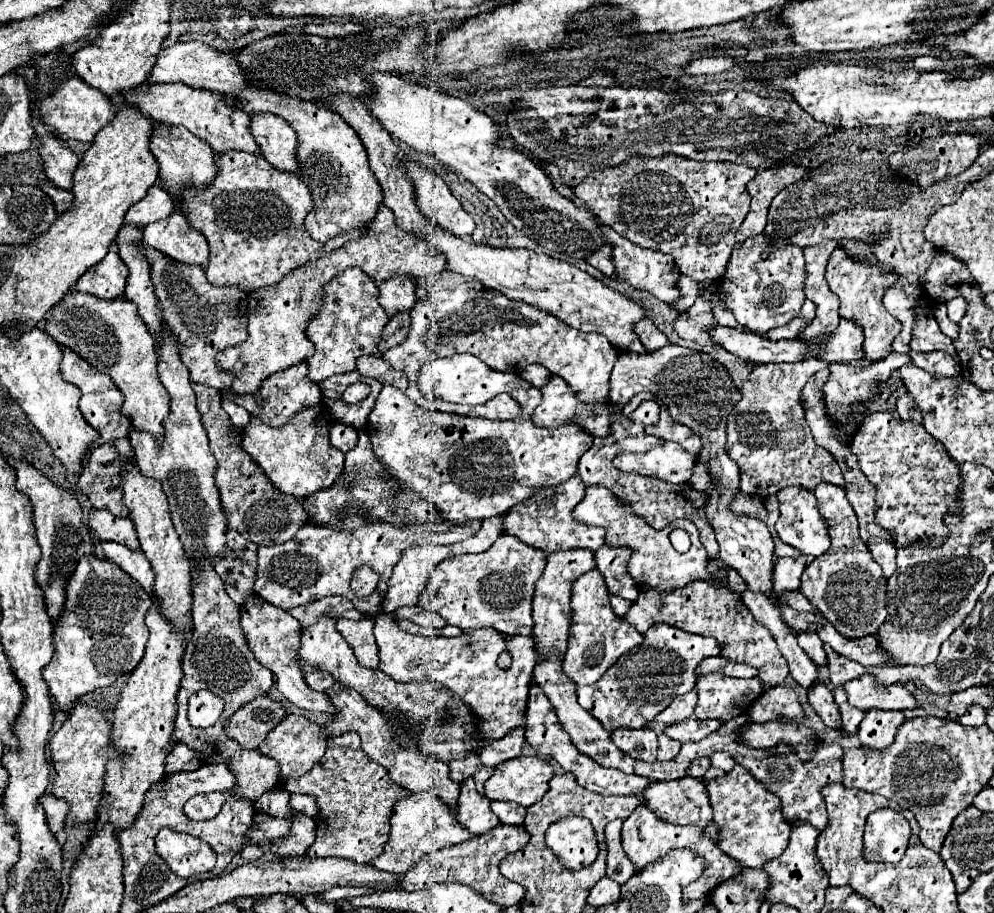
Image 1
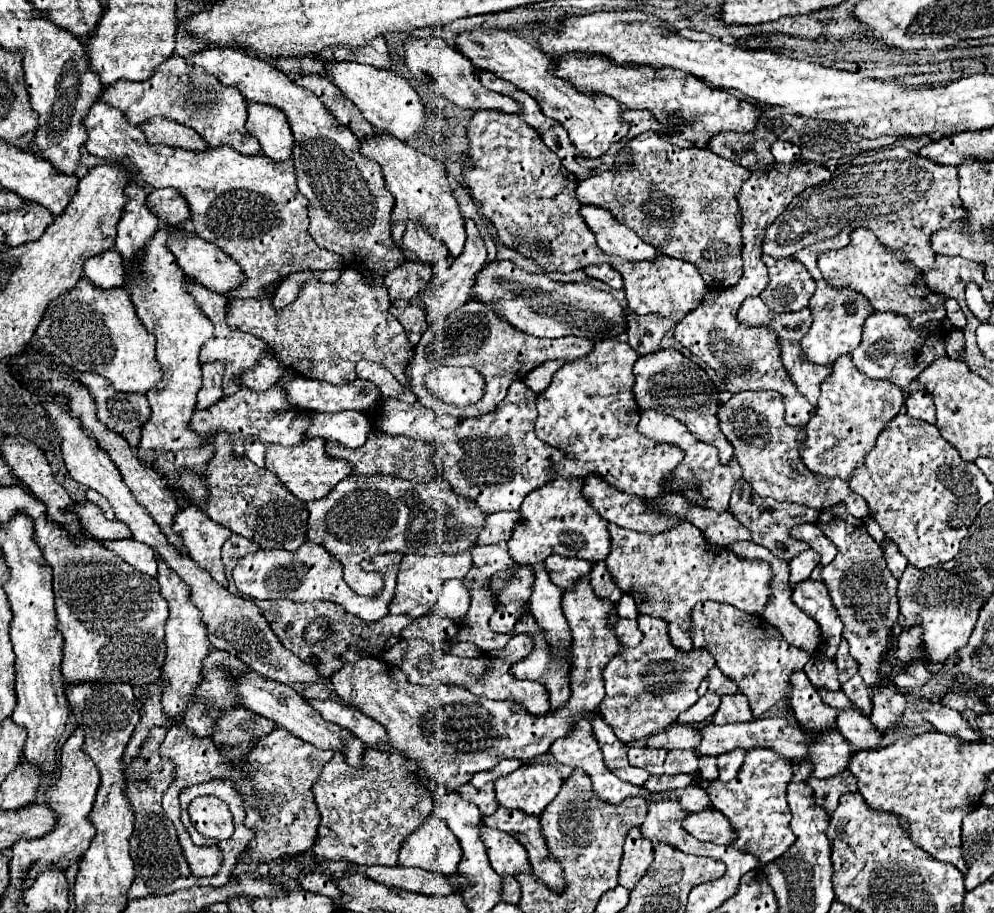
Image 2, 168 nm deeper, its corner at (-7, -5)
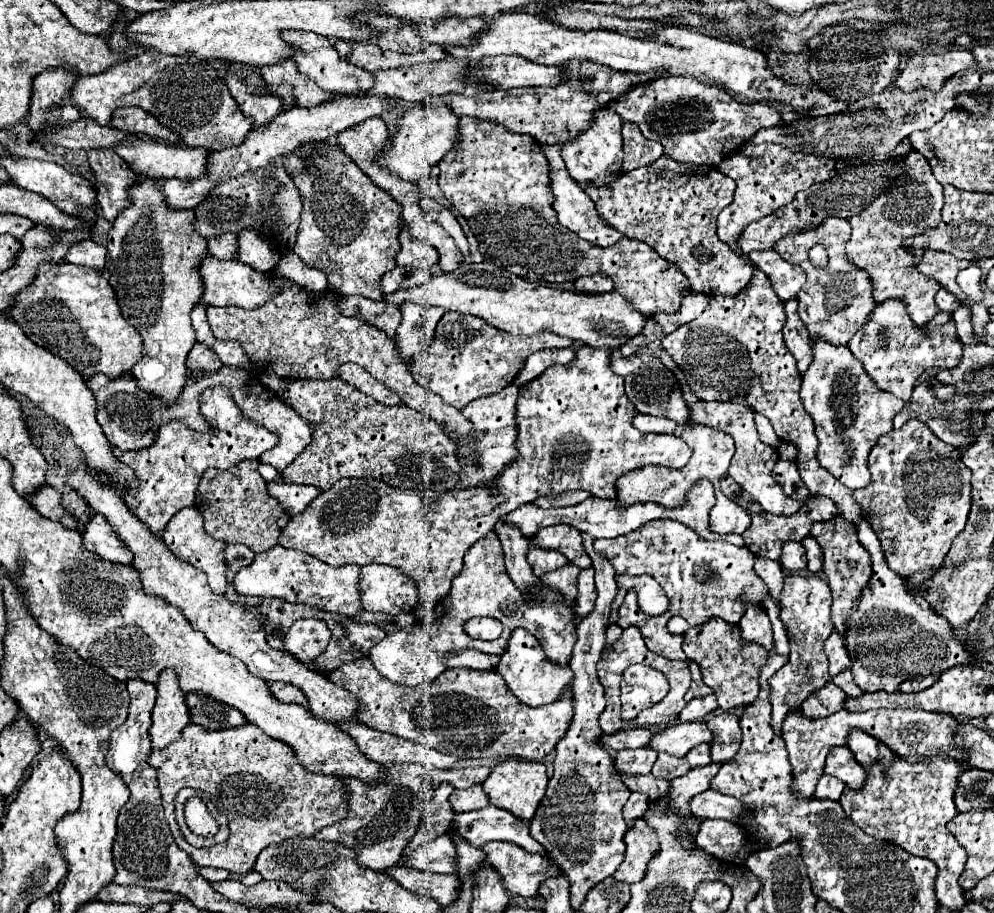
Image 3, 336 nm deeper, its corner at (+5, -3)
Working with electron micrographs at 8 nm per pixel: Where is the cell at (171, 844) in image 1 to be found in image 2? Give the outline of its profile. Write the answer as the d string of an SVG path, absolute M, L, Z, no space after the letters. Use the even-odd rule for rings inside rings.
M172 725L162 747L160 755L170 759L176 767L174 783L164 793L164 813L172 819L178 829L178 839L184 849L184 857L188 861L188 831L180 821L180 805L178 795L184 787L204 783L210 779L228 779L234 783L236 791L240 791L246 809L246 827L254 831L254 839L248 843L244 851L246 863L270 863L280 857L298 855L308 851L314 845L320 813L312 795L312 785L320 777L324 765L332 759L334 751L318 749L306 741L300 741L290 731L276 727L272 733L260 737L252 749L240 759L226 759L220 747L210 737L192 735L186 727Z

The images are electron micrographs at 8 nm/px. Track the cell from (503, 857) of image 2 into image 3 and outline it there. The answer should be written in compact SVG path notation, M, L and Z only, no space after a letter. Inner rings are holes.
M486 843L486 861L500 875L500 883L514 895L538 897L538 885L556 873L544 855L532 855L512 843Z

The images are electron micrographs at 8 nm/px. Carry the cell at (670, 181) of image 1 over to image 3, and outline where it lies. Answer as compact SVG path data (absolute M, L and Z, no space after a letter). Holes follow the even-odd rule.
M662 155L654 163L628 171L608 185L602 187L596 187L592 183L578 183L578 185L596 203L600 215L608 223L612 223L614 229L620 229L620 233L624 233L630 239L648 243L660 257L674 263L690 279L692 291L706 295L712 293L736 295L740 293L740 289L744 289L744 285L748 285L752 277L752 265L736 257L736 253L732 253L732 249L728 249L728 245L724 245L724 241L720 241L716 233L716 217L726 205L730 205L732 193L736 189L734 179L726 177L720 169L712 165L680 163L674 161L672 157Z

